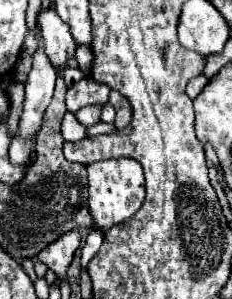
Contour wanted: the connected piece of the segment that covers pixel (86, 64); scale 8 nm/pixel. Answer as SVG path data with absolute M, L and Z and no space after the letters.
M78 46L76 48L76 60L80 64L80 70L90 76L90 70L92 70L92 50L90 46Z

